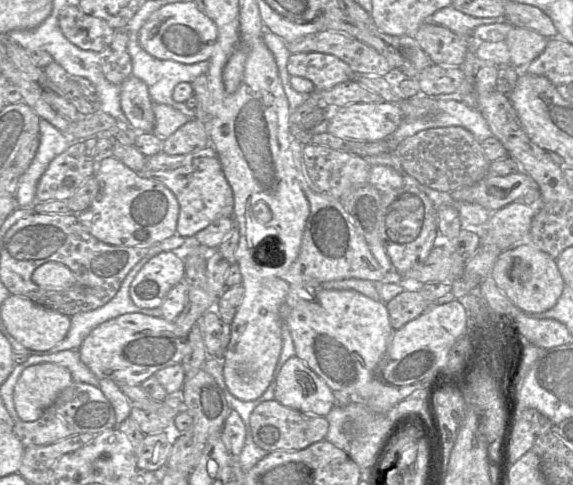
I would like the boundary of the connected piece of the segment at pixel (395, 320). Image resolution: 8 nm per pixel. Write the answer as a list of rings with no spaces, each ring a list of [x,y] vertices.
[[[404,291],[385,304],[391,326],[397,330],[424,313],[432,305],[441,305],[453,300],[455,297],[451,292],[434,302],[429,302],[417,291]]]

